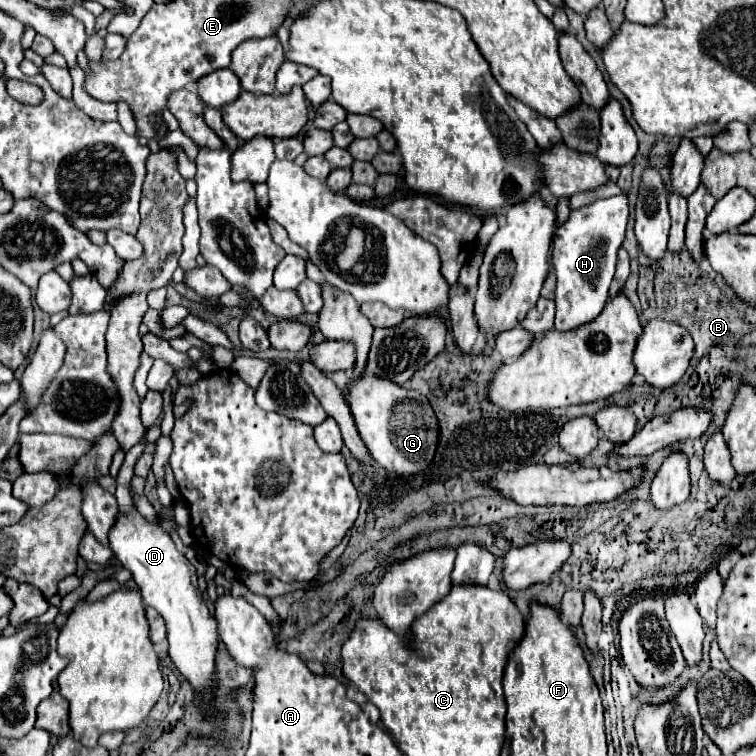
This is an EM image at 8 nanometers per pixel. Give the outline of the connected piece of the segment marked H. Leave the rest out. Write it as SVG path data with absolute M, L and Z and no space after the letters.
M616 195L596 199L594 203L570 211L568 221L554 235L552 265L556 271L556 331L572 331L580 325L592 323L608 301L608 287L614 277L616 253L624 241L624 231L630 217L628 197Z

